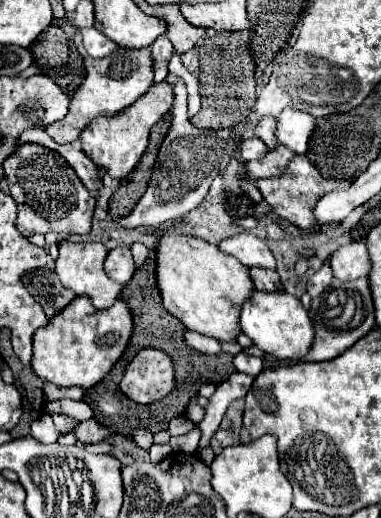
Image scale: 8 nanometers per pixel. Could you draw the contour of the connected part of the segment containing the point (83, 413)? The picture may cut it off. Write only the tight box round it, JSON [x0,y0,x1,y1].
[45,401,93,421]

